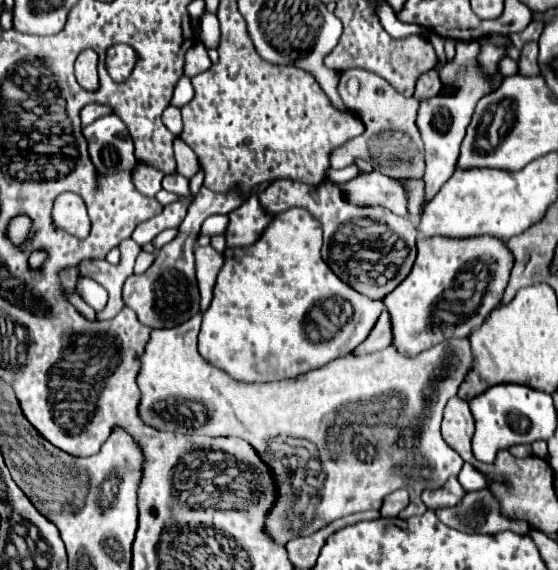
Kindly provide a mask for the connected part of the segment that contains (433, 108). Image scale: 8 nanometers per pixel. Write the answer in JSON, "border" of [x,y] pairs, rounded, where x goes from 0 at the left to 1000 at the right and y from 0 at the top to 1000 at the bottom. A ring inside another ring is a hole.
{"border":[[[823,74],[819,77],[819,95],[812,105],[805,105],[790,126],[801,130],[801,147],[819,147],[815,168],[792,170],[790,167],[758,175],[751,186],[751,207],[747,221],[758,232],[758,253],[762,253],[762,270],[765,270],[765,298],[758,309],[762,319],[762,358],[772,354],[772,347],[787,337],[787,330],[808,312],[819,291],[823,277],[823,256],[833,242],[833,228],[844,214],[844,200],[855,186],[855,179],[891,158],[901,144],[901,133],[891,126],[884,133],[873,133],[869,123],[862,119],[858,105],[858,74]]]}

